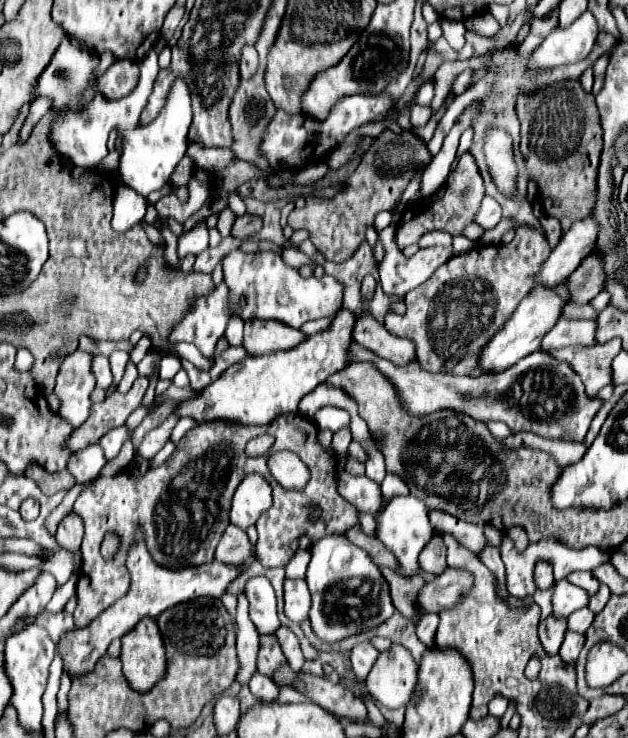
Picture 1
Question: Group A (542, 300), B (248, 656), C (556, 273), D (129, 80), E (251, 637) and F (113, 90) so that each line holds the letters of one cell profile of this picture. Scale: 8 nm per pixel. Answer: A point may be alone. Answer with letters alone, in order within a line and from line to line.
A
B E
C
D F

